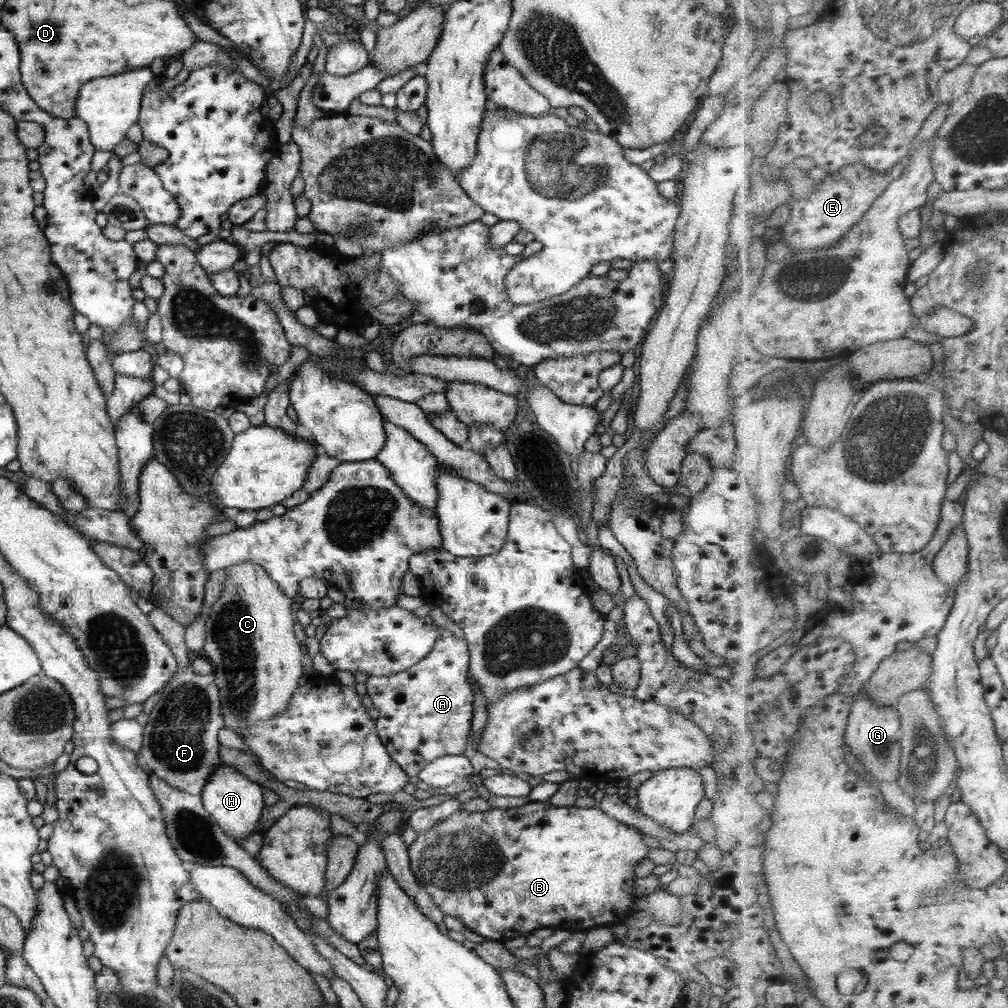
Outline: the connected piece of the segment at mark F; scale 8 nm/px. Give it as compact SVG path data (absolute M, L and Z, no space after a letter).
M159 608L148 612L147 616L173 652L179 668L178 675L163 688L159 702L148 714L143 745L136 752L138 763L147 773L154 773L172 788L186 794L199 795L208 777L222 764L219 755L221 745L217 736L218 730L225 727L225 720L221 713L223 703L220 702L215 673L200 675L194 673L192 667L186 667L193 655L184 641L185 626L178 624Z

